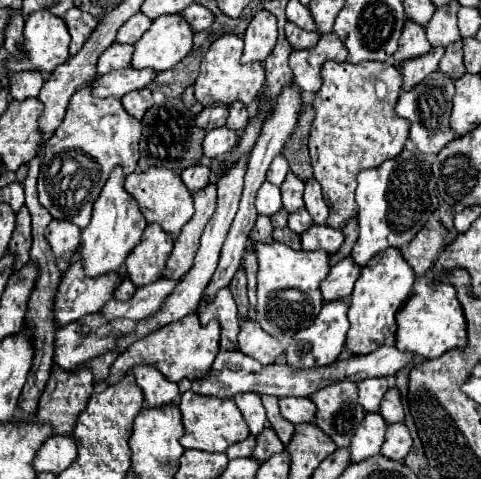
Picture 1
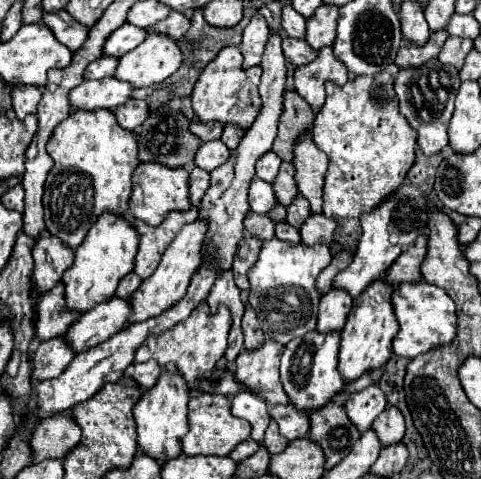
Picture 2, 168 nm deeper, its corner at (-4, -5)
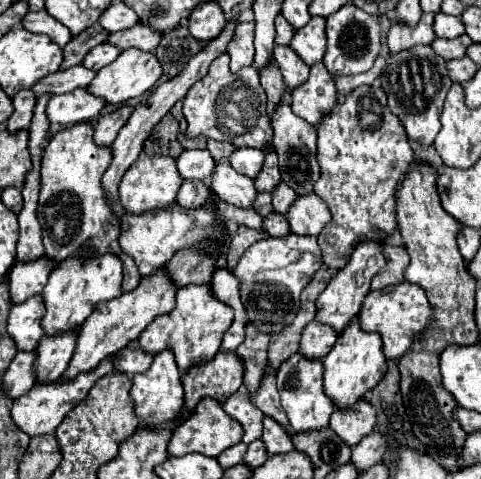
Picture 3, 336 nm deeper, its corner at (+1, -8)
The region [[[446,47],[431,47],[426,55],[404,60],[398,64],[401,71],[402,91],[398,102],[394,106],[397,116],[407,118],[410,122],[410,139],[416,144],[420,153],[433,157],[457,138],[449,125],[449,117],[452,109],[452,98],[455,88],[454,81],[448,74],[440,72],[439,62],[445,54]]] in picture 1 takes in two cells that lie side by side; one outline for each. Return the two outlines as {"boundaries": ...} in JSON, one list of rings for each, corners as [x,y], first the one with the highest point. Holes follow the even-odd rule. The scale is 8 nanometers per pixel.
{"boundaries":[[[[431,47],[431,51],[426,55],[417,56],[417,58],[404,60],[398,64],[398,70],[401,71],[402,91],[411,90],[416,84],[430,76],[432,72],[439,67],[439,62],[445,54],[446,47]]],[[[439,69],[432,72],[411,90],[400,92],[394,110],[397,116],[409,120],[410,139],[416,144],[420,153],[424,153],[426,156],[433,157],[457,138],[457,133],[453,132],[449,125],[454,92],[453,79],[448,74],[440,72]]]]}

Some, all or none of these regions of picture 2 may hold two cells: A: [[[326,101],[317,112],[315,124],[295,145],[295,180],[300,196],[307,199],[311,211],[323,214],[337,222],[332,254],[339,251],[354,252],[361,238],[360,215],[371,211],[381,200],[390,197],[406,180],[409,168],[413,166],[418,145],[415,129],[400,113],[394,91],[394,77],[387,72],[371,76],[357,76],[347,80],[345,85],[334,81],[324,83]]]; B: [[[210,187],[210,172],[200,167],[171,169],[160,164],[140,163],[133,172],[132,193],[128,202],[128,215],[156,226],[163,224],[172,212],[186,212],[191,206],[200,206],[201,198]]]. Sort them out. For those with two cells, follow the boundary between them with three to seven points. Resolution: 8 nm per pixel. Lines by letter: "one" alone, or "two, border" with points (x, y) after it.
A: two, border (310, 133), (314, 144), (327, 158), (327, 167), (323, 177), (322, 213)
B: two, border (189, 169), (187, 185), (188, 201), (191, 205)

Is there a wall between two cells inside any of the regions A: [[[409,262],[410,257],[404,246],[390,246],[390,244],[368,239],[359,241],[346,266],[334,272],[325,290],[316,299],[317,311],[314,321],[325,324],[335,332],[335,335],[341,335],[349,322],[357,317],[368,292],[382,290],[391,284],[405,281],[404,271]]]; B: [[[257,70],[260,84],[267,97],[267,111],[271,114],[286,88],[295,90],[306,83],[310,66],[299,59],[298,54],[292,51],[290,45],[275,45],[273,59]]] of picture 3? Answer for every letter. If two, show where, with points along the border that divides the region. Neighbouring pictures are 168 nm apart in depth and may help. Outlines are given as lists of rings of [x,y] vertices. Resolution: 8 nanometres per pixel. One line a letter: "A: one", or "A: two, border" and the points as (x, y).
A: two, border (383, 243), (381, 254), (384, 258), (384, 263), (371, 278), (369, 286), (371, 290)
B: two, border (273, 58), (281, 74), (283, 84), (286, 87)

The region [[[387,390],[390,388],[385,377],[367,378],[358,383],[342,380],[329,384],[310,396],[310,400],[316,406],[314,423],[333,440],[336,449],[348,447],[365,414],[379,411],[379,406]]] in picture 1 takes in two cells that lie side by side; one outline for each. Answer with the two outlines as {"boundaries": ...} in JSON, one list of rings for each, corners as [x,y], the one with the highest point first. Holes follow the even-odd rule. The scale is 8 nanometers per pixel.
{"boundaries":[[[[367,378],[357,383],[358,403],[366,413],[378,412],[381,401],[390,390],[387,378]]],[[[342,380],[310,396],[316,406],[316,427],[333,440],[336,449],[348,447],[366,412],[358,403],[355,381]]]]}

